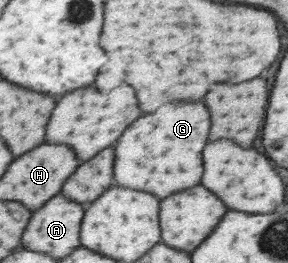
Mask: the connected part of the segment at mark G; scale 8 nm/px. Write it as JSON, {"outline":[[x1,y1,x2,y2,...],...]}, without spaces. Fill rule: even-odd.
{"outline":[[165,103,155,113,145,115,139,123,127,127,127,135,119,139,119,159,115,159,115,181,135,191,151,191,165,199,177,191,195,187,203,175,201,153,209,139,209,111,199,103],[163,143,163,145,145,145]]}

